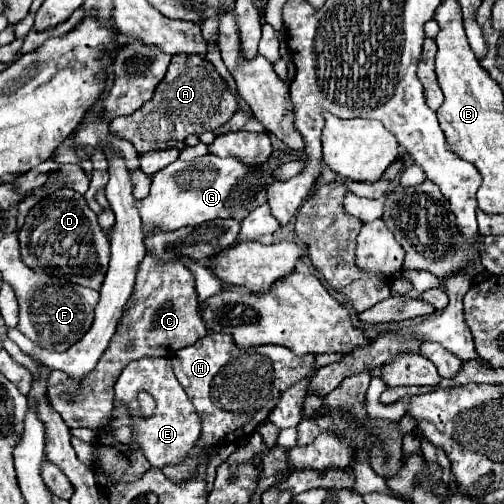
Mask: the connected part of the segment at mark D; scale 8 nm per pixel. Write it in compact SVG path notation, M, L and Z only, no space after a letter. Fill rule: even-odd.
M66 188L48 194L28 212L18 236L22 260L34 272L66 278L68 282L100 290L108 270L110 242L82 194Z

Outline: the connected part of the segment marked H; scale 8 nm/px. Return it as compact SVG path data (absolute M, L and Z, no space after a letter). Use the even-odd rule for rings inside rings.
M210 332L196 344L178 350L172 356L172 366L200 416L200 442L220 446L250 436L266 422L268 414L278 406L280 396L314 370L314 360L314 354L298 356L284 346L272 344L240 348L230 334Z

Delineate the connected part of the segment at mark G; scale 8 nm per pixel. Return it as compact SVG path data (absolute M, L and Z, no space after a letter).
M206 154L194 162L176 160L152 176L150 194L144 200L138 200L144 232L152 226L160 226L164 230L200 226L214 218L244 220L254 208L268 202L266 190L276 182L274 170L280 166L282 162L276 156L270 156L260 166L248 166L234 156L220 158L214 154Z

